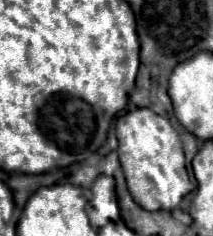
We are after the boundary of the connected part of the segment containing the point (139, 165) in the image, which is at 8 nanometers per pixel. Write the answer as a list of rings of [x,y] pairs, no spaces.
[[[135,109],[117,119],[115,131],[119,139],[119,161],[135,203],[139,203],[147,211],[175,209],[179,201],[193,189],[193,185],[185,169],[181,139],[171,123],[151,109]]]

